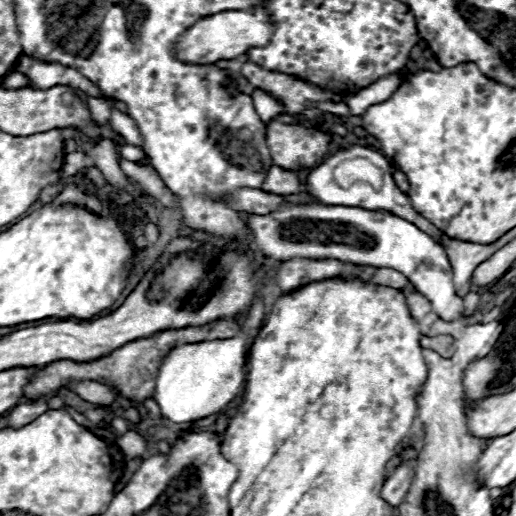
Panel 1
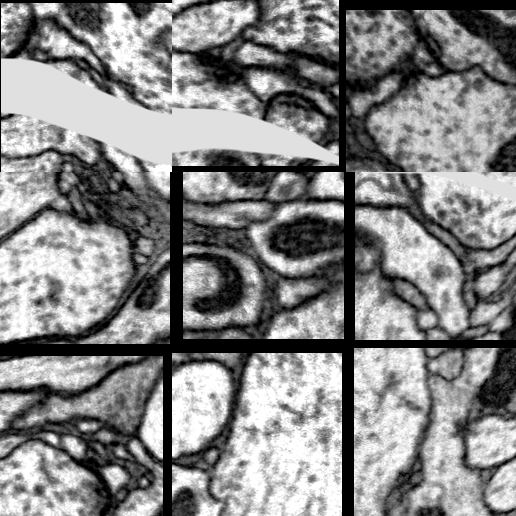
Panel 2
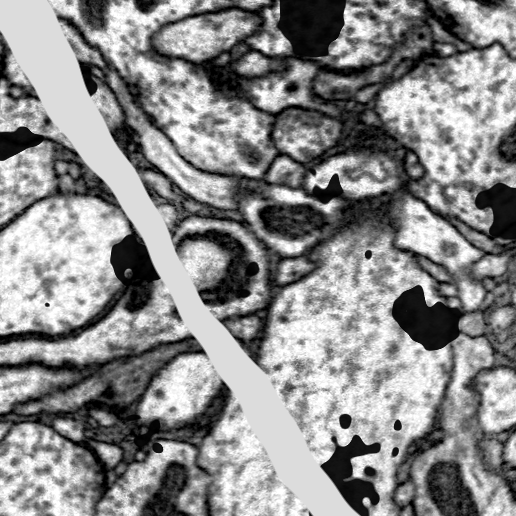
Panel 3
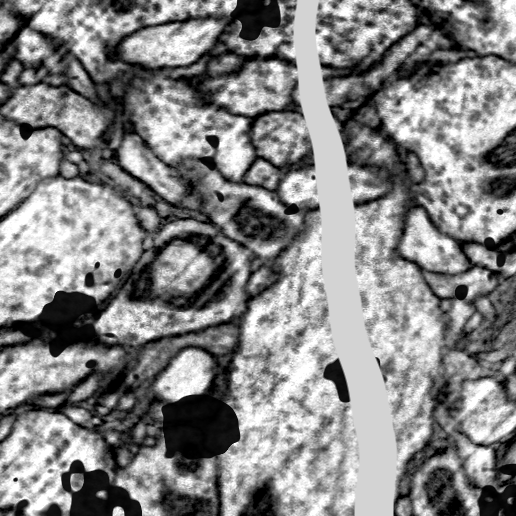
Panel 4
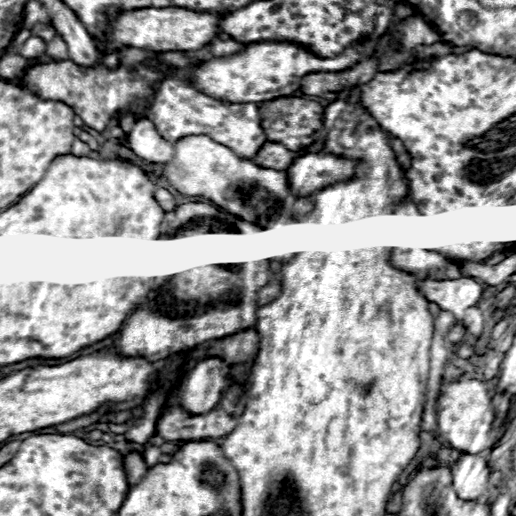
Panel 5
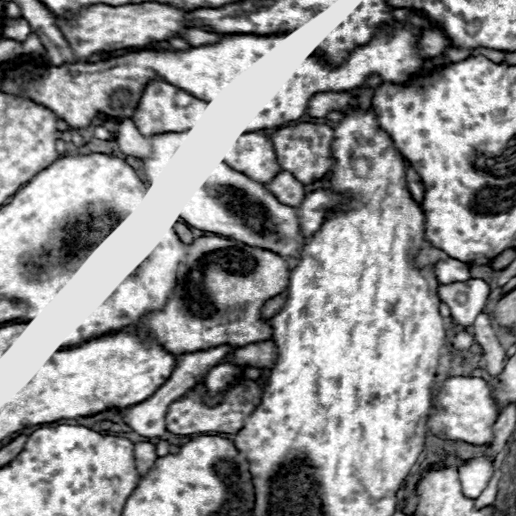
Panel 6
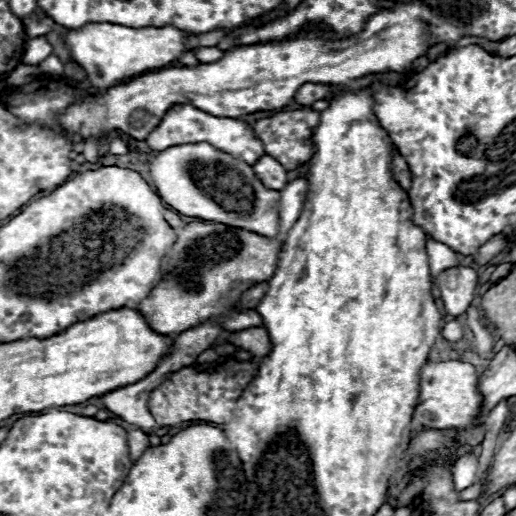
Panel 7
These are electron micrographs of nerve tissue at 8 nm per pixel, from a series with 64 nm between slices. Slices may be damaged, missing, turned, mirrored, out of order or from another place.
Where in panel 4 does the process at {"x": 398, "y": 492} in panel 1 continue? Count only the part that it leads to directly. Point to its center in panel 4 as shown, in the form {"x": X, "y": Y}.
{"x": 403, "y": 511}

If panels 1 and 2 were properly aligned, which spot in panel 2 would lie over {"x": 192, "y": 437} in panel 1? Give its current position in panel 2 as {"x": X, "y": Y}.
{"x": 181, "y": 476}

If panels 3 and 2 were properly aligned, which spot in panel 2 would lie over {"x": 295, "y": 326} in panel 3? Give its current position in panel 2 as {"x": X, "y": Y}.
{"x": 275, "y": 366}

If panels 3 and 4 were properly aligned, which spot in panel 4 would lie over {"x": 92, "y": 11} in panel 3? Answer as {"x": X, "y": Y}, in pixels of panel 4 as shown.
{"x": 65, "y": 25}

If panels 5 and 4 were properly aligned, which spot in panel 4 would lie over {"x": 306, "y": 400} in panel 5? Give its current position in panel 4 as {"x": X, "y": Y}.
{"x": 285, "y": 391}

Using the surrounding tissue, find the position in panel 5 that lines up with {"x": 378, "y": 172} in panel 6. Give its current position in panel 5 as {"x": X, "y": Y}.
{"x": 364, "y": 143}

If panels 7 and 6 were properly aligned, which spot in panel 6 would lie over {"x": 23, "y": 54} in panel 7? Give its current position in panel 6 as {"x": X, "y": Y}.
{"x": 1, "y": 30}

